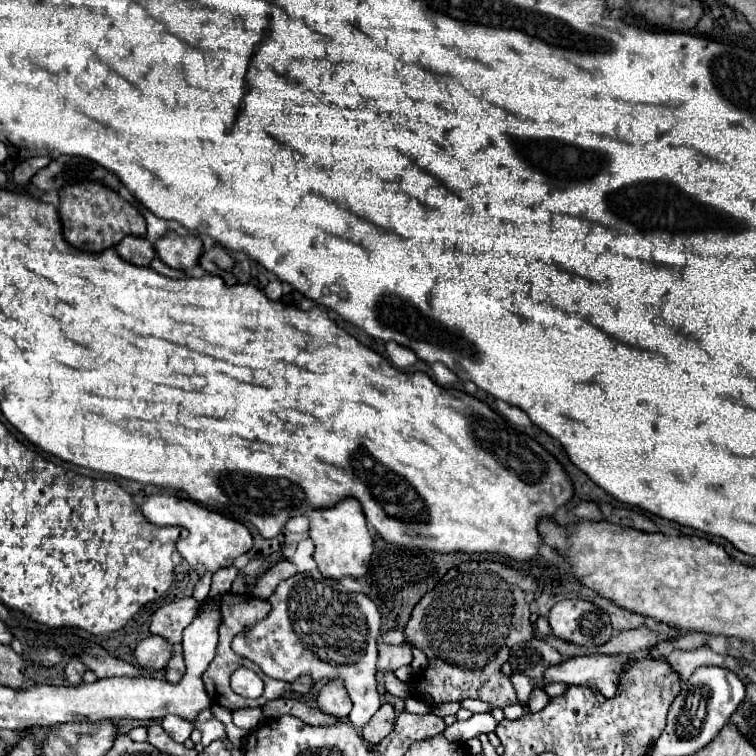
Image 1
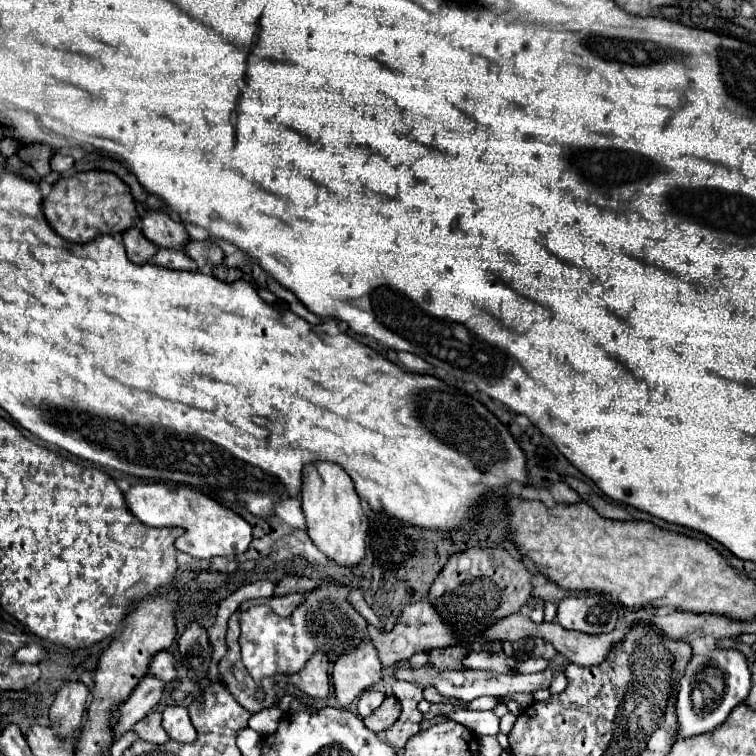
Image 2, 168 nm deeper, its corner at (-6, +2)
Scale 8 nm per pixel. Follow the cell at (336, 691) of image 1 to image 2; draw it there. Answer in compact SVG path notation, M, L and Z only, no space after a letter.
M366 640L366 644L360 644L356 650L340 654L332 670L332 680L340 706L352 704L360 692L380 682L382 664L372 642Z

